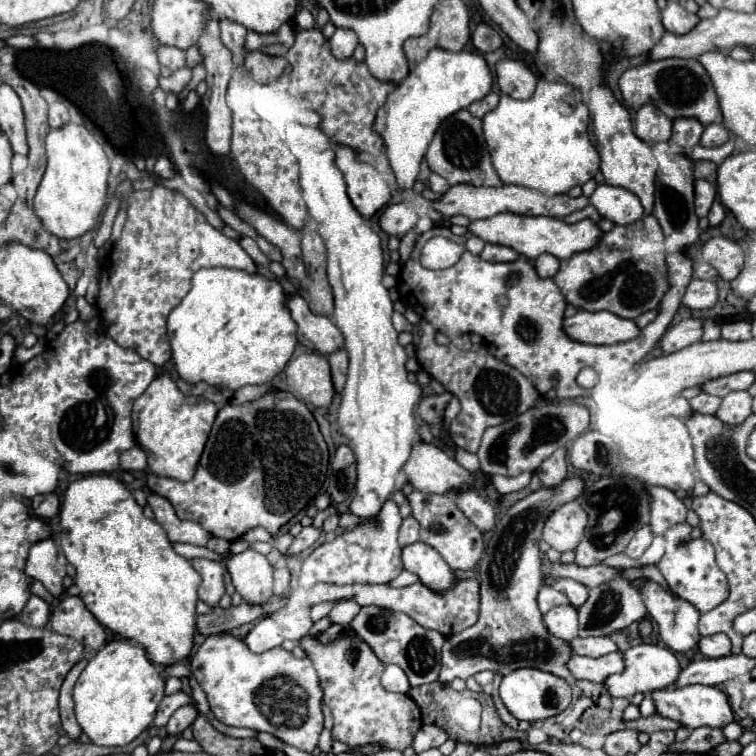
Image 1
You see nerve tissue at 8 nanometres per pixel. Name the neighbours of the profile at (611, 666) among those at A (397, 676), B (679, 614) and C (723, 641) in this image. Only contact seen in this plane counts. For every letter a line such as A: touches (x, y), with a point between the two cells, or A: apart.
A: apart
B: apart
C: apart

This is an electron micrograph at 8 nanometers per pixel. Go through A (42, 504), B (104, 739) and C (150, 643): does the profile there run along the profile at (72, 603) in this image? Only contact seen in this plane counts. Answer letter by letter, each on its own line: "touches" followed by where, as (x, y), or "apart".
A: apart
B: touches (97, 650)
C: touches (91, 612)

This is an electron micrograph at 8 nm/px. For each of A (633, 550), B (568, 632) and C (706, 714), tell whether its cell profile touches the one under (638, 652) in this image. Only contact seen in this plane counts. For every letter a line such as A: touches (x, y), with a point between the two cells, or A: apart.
A: apart
B: apart
C: touches (661, 689)

